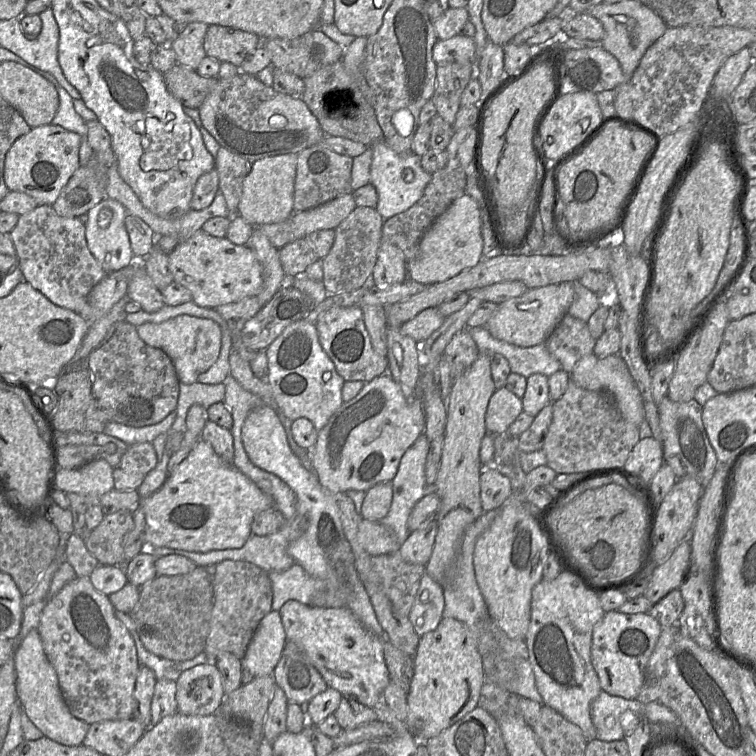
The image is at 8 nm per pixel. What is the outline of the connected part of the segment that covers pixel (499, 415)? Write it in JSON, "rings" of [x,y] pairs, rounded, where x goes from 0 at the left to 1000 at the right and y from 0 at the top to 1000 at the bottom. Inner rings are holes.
{"rings":[[[669,512],[655,516],[642,549],[642,562],[648,574],[668,574],[680,556],[692,545],[690,530]]]}

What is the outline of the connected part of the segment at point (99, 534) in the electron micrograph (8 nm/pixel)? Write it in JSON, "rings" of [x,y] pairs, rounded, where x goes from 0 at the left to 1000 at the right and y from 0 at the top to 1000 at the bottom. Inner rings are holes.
{"rings":[[[159,675],[139,681],[134,692],[112,714],[119,731],[138,747],[167,746],[163,712],[176,697],[176,680]]]}

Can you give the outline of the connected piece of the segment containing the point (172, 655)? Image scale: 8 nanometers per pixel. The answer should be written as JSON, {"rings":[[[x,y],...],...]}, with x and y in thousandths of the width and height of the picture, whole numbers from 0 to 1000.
{"rings":[[[261,749],[245,761],[206,762],[184,778],[184,794],[172,816],[185,847],[200,864],[229,874],[269,864],[283,798],[282,750]]]}

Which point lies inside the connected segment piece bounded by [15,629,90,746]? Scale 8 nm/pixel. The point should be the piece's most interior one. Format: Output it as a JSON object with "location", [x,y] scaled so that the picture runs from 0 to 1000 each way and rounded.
{"location":[50,911]}

